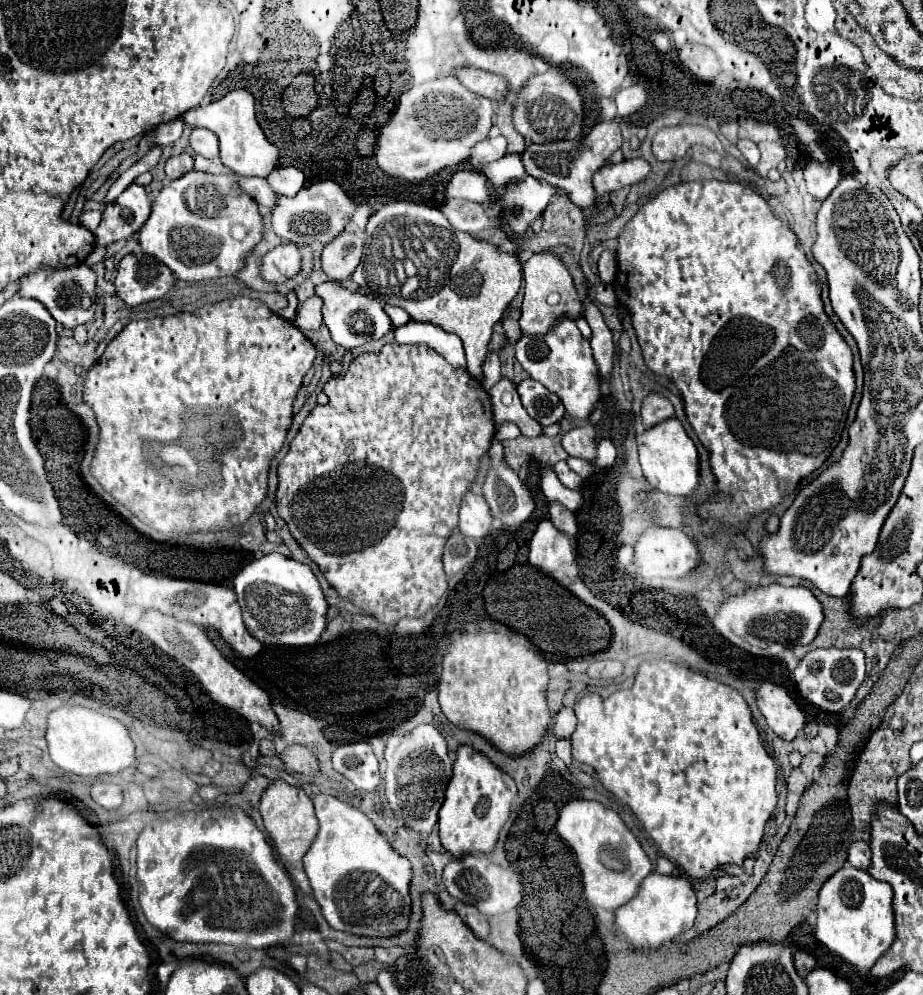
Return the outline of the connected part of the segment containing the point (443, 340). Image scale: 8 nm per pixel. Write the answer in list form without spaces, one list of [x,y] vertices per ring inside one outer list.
[[[408,321],[406,325],[402,325],[394,331],[394,337],[398,343],[426,343],[436,353],[440,353],[450,365],[460,365],[466,369],[460,337],[444,331],[442,327],[438,327],[434,323]]]

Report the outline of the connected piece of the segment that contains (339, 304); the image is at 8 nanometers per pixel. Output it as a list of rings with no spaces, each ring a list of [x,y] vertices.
[[[324,281],[324,283],[316,285],[316,295],[320,295],[324,301],[324,305],[322,305],[324,325],[330,329],[334,343],[342,345],[344,349],[364,347],[366,343],[382,339],[386,333],[392,331],[390,317],[384,313],[382,305],[376,297],[346,289],[340,281]]]

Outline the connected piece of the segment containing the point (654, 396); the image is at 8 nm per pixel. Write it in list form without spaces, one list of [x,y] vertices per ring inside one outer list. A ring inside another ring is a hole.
[[[650,393],[644,397],[642,401],[644,427],[652,427],[658,421],[664,421],[668,417],[674,417],[674,407],[666,397],[662,397],[660,393]]]

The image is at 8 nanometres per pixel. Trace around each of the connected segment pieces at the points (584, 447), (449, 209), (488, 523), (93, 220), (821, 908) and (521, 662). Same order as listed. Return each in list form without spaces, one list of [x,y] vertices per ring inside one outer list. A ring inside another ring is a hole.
[[[586,423],[582,427],[568,431],[562,439],[562,445],[568,455],[586,459],[594,465],[594,461],[596,461],[596,429],[594,429],[594,425]]]
[[[448,199],[442,207],[442,213],[450,221],[450,225],[458,231],[466,231],[470,235],[480,233],[490,225],[490,219],[480,203],[464,201],[464,199]]]
[[[468,491],[460,507],[460,523],[458,523],[460,533],[466,537],[482,539],[490,533],[490,527],[492,527],[492,515],[486,499],[482,495]]]
[[[86,211],[86,213],[82,213],[82,215],[80,215],[80,223],[82,223],[86,229],[94,231],[94,229],[96,229],[96,225],[100,223],[100,217],[102,217],[102,213],[100,213],[100,211]]]
[[[844,865],[836,871],[820,889],[818,897],[818,923],[816,937],[832,953],[846,959],[858,969],[872,969],[880,955],[894,943],[894,909],[892,909],[894,891],[888,883],[874,879],[868,871],[852,869]]]
[[[497,622],[494,630],[494,633],[458,631],[453,634],[444,655],[444,669],[440,677],[442,713],[450,723],[478,733],[492,743],[492,747],[510,757],[530,753],[548,733],[556,739],[568,739],[574,731],[576,717],[570,707],[562,707],[558,711],[548,707],[546,661],[524,635]],[[540,701],[544,701],[544,705],[540,705]]]

